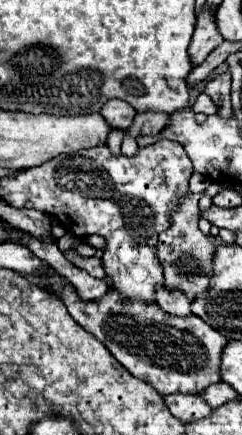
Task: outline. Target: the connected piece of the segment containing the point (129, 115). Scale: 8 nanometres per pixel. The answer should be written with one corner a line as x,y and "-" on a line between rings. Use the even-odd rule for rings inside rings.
108,100
102,108
102,118
108,120
108,124
118,130
128,130
134,122
134,116
136,116
134,108
130,108
130,104
122,100

